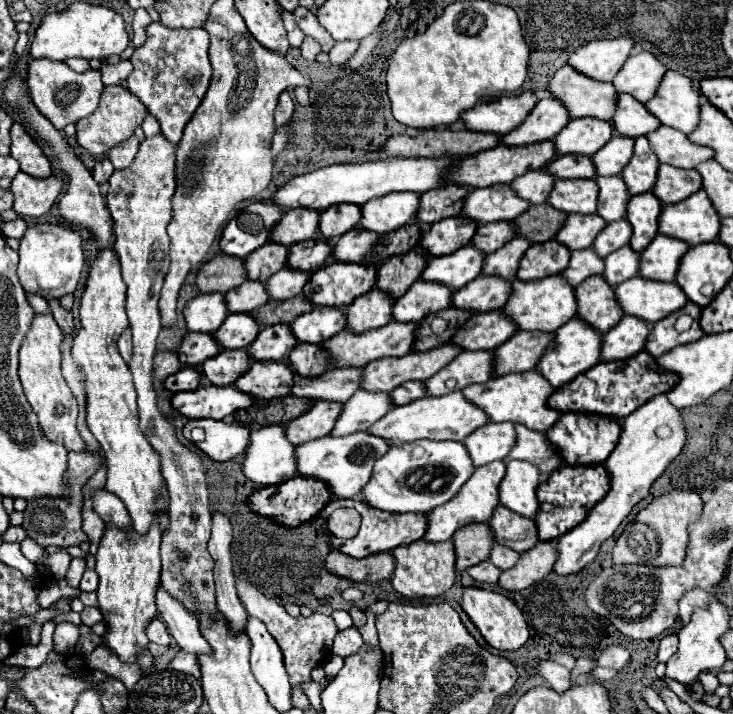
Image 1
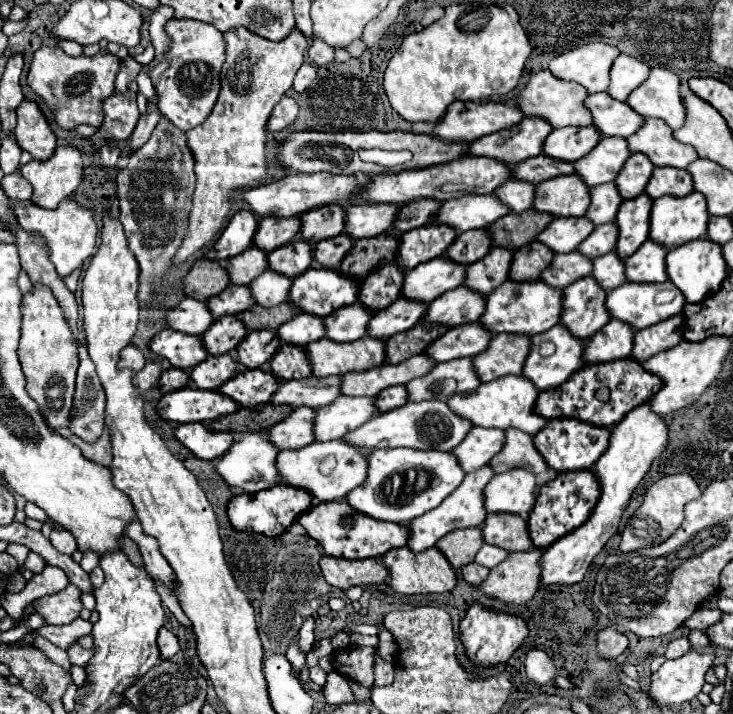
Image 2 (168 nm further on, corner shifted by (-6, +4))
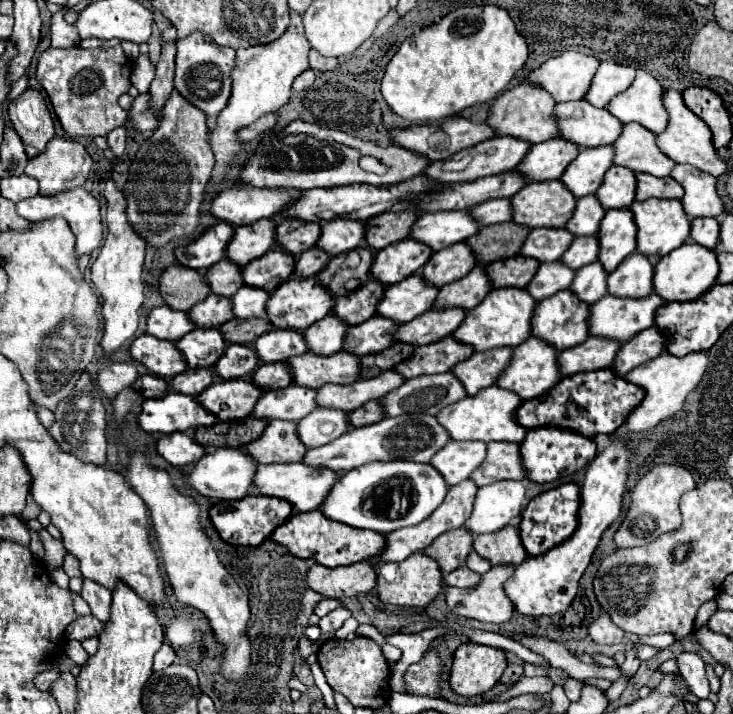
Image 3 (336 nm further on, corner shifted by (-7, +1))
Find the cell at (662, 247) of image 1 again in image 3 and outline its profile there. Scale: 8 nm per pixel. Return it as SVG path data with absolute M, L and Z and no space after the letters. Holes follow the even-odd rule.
M632 253L608 275L608 293L614 297L644 299L654 291L652 277L654 267L648 257Z

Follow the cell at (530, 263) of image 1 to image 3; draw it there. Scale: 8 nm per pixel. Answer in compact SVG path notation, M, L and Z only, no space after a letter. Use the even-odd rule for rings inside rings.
M514 255L512 259L502 259L486 265L486 275L494 289L498 287L518 287L524 289L528 281L538 271L540 263L536 259Z

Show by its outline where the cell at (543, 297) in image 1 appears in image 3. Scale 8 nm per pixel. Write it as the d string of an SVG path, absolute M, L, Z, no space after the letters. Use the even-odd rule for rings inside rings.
M492 289L478 307L466 311L464 321L458 325L452 337L458 343L470 345L474 351L488 351L494 347L516 347L532 335L530 319L534 313L534 305L536 301L524 289Z

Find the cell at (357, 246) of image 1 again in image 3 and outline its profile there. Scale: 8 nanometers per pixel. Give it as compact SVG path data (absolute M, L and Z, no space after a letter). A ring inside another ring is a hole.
M312 247L308 251L304 251L302 255L298 255L296 259L296 267L294 267L294 273L302 279L308 279L308 277L314 277L326 263L328 263L328 255L324 255L324 251Z

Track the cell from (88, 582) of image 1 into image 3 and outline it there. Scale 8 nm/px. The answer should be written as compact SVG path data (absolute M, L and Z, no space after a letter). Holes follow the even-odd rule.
M84 579L82 599L90 605L92 615L96 619L100 619L102 623L108 619L108 615L110 615L110 603L112 603L112 593L106 587L102 587L102 585L94 583L94 581Z

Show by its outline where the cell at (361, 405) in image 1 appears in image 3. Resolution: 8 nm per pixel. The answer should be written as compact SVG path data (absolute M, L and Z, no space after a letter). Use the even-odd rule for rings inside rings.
M318 407L298 421L296 433L298 433L298 439L310 449L310 447L322 447L332 439L338 439L348 429L350 429L348 413L338 409Z

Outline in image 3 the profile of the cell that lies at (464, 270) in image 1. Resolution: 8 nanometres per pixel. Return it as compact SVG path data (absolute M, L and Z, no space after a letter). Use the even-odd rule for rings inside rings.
M410 275L384 291L384 299L380 299L382 303L376 307L376 315L392 319L394 323L408 323L432 309L436 293L438 289L426 285L420 275Z

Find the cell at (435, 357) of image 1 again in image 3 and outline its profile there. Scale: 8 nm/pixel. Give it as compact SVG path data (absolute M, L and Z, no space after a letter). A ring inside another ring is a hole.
M384 371L374 379L360 379L350 385L324 385L316 391L318 407L332 407L340 411L354 411L372 399L382 399L386 393L398 389L404 377L396 371Z

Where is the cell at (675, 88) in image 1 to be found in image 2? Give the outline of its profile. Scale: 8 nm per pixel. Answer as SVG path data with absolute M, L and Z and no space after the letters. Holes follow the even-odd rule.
M653 68L649 78L627 98L627 104L631 108L635 108L635 112L639 112L641 116L649 118L661 118L665 120L673 130L675 128L681 128L683 126L683 120L685 120L685 108L683 108L683 98L679 94L679 78L673 70L667 70L667 68Z

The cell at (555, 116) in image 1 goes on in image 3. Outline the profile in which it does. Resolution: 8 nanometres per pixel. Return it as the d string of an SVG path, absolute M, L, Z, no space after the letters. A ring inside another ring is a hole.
M492 137L484 143L478 143L470 149L464 149L452 159L462 159L466 155L472 157L470 165L462 171L442 171L442 161L428 163L424 175L438 183L462 183L462 181L476 181L488 175L498 175L512 171L522 157L528 153L530 143L524 143L514 137Z

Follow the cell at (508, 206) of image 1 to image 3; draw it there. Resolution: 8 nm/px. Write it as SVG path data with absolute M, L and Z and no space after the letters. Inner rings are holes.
M440 211L418 215L408 237L426 243L432 251L440 251L472 237L476 231L478 223L468 211Z

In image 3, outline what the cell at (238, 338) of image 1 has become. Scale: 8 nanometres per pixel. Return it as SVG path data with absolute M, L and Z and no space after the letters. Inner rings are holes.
M194 329L176 341L178 351L182 353L186 365L194 367L212 367L224 355L224 337L218 329Z

